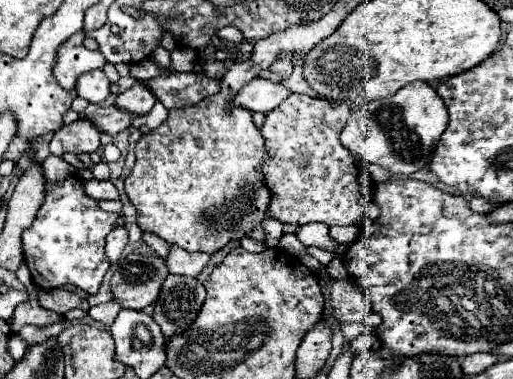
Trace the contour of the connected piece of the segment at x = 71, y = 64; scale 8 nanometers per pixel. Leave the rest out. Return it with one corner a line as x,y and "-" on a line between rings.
83,33
73,35
73,39
67,39
65,47
61,47
61,55
57,55
53,75
65,91
75,89
79,75
93,69
103,69
107,65
107,59
99,51
89,51
83,45
83,39

